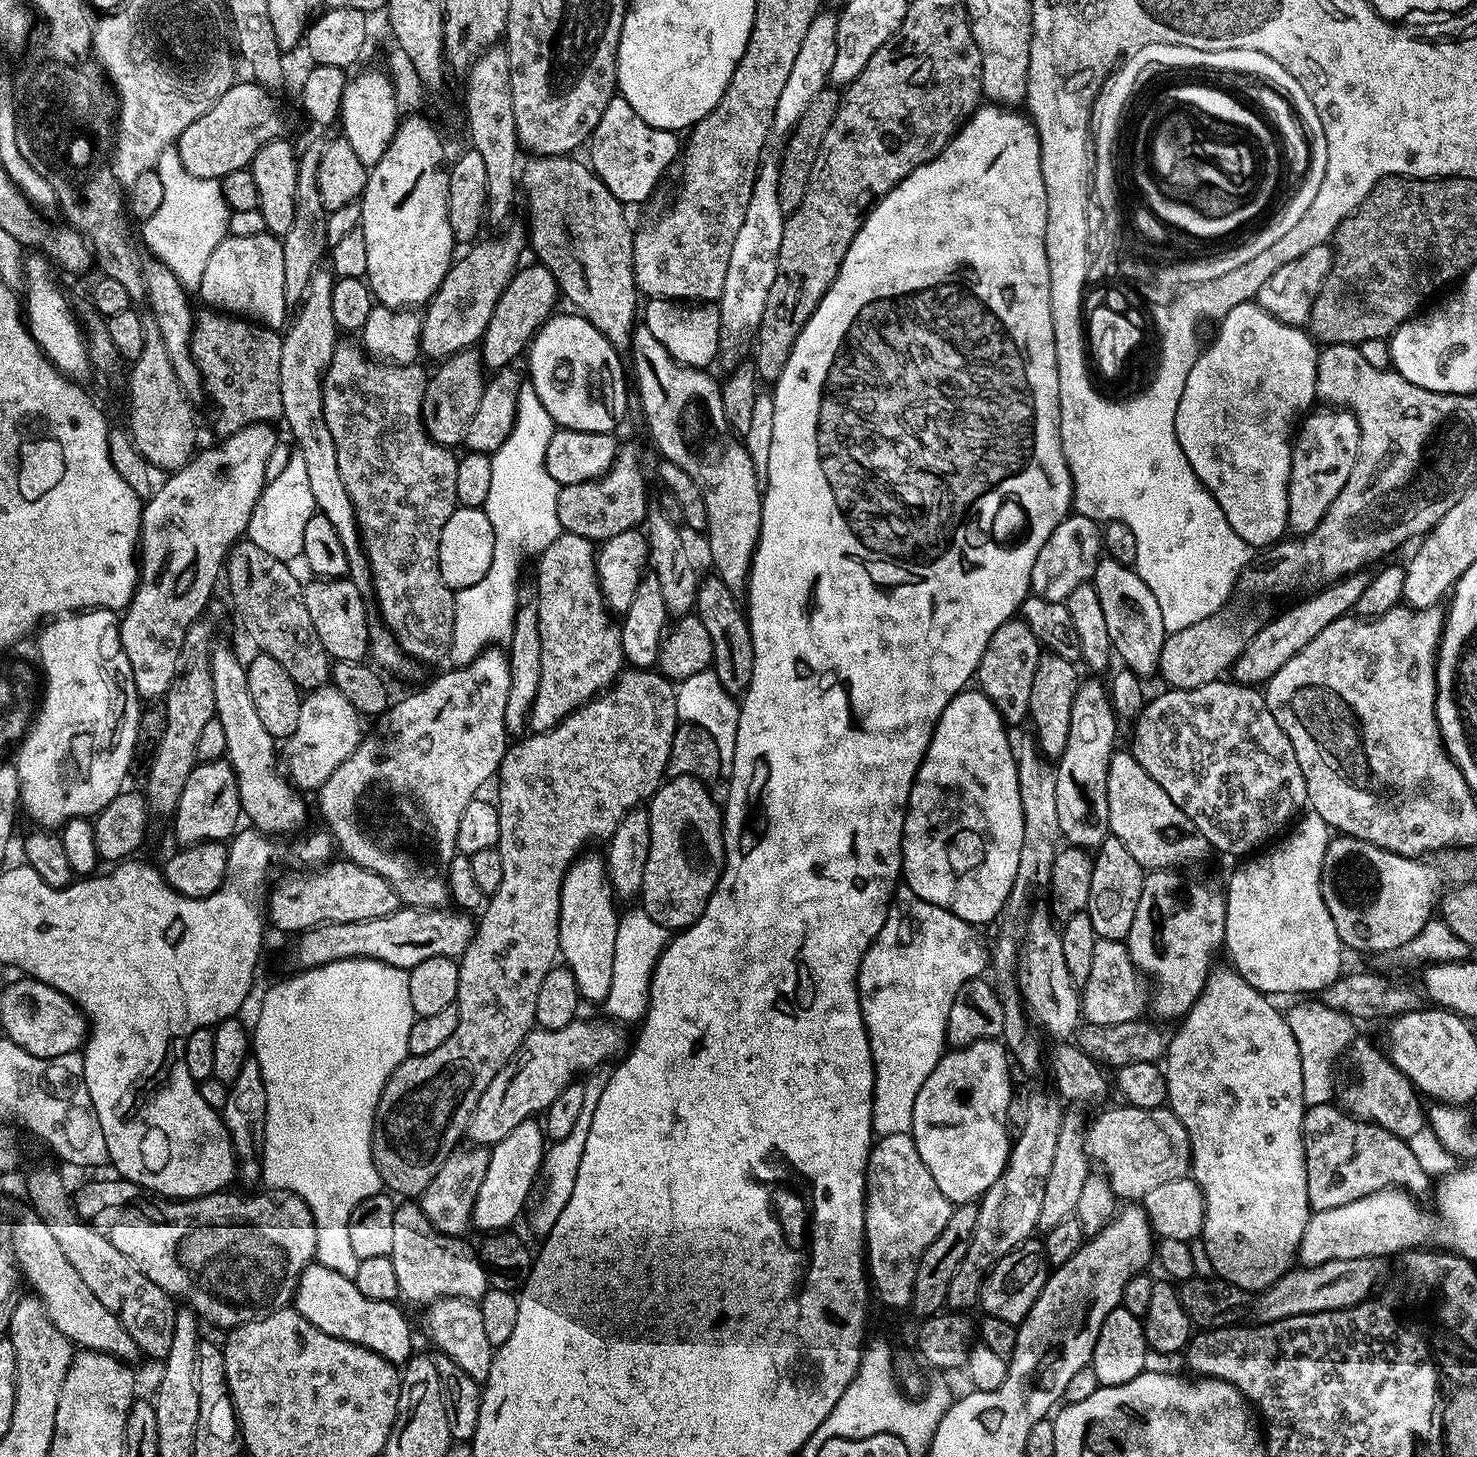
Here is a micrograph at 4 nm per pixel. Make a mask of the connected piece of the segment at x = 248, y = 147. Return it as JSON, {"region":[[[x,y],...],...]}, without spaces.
{"region":[[[237,82],[210,106],[202,118],[194,118],[186,130],[182,130],[178,141],[178,151],[182,164],[194,178],[219,180],[239,168],[247,168],[254,154],[271,140],[281,139],[284,132],[284,116],[276,105],[271,91],[255,82]]]}

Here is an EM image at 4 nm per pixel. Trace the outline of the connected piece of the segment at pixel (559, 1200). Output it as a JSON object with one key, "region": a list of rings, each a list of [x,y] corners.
{"region":[[[596,1070],[583,1081],[586,1095],[582,1105],[581,1114],[574,1130],[566,1134],[566,1138],[551,1141],[547,1145],[544,1154],[544,1167],[542,1169],[542,1188],[544,1193],[540,1196],[540,1201],[531,1209],[527,1217],[528,1224],[532,1227],[532,1232],[537,1238],[543,1238],[554,1230],[554,1222],[562,1218],[562,1210],[566,1210],[566,1202],[570,1202],[570,1194],[574,1194],[574,1178],[578,1178],[578,1166],[582,1162],[582,1154],[586,1151],[586,1138],[590,1134],[590,1122],[594,1122],[594,1110],[598,1107],[598,1098],[602,1098],[602,1090],[606,1090],[606,1076],[603,1071]]]}

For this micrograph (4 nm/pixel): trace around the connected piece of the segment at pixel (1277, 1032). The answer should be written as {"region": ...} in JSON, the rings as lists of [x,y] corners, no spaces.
{"region":[[[1213,967],[1208,976],[1202,994],[1194,1002],[1187,1016],[1179,1021],[1180,1029],[1171,1033],[1168,1042],[1166,1061],[1163,1065],[1166,1086],[1168,1087],[1167,1107],[1186,1126],[1188,1141],[1192,1147],[1192,1162],[1190,1175],[1204,1195],[1204,1252],[1208,1255],[1208,1264],[1217,1277],[1240,1287],[1251,1294],[1259,1294],[1269,1288],[1278,1278],[1293,1271],[1301,1251],[1306,1226],[1312,1217],[1313,1210],[1306,1194],[1306,1158],[1304,1157],[1304,1114],[1306,1105],[1302,1098],[1302,1054],[1298,1054],[1298,1042],[1294,1042],[1294,1030],[1290,1030],[1288,1017],[1283,1011],[1279,1012],[1267,995],[1250,986],[1242,976],[1231,967]]]}

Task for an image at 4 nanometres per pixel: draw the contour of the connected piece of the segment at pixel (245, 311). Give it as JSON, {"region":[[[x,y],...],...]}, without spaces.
{"region":[[[267,231],[244,237],[229,234],[216,247],[214,254],[210,254],[198,295],[208,303],[205,305],[209,309],[259,322],[265,328],[283,329],[290,312],[286,302],[284,266],[282,243]]]}

